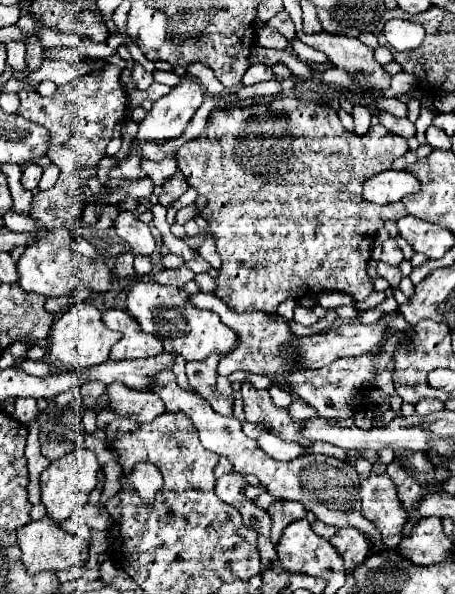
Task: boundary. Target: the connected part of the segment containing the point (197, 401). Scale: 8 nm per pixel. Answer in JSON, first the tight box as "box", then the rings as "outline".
{"box":[157,387,385,555],"outline":[[[161,387],[157,391],[163,401],[165,401],[165,409],[167,411],[183,411],[193,425],[199,431],[199,439],[201,445],[221,457],[227,457],[229,463],[233,465],[235,473],[241,475],[255,475],[269,491],[275,499],[289,499],[289,501],[299,501],[305,505],[307,511],[311,511],[319,521],[333,525],[337,529],[341,527],[355,527],[359,529],[363,535],[367,535],[371,549],[369,555],[379,553],[385,549],[385,543],[381,539],[379,529],[375,529],[375,525],[371,525],[363,515],[361,515],[361,501],[359,501],[359,475],[355,471],[353,465],[341,463],[333,457],[325,457],[325,455],[309,455],[309,457],[299,457],[287,463],[275,461],[269,455],[265,455],[257,443],[253,439],[249,439],[243,431],[241,431],[241,423],[235,417],[223,417],[219,413],[215,413],[211,409],[211,405],[207,405],[207,401],[203,401],[203,397],[183,391],[181,387]]]}

